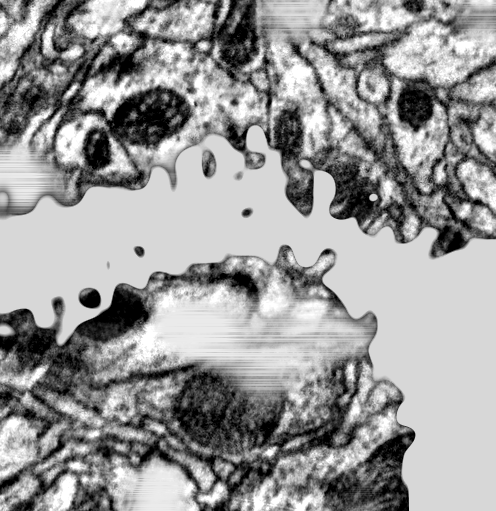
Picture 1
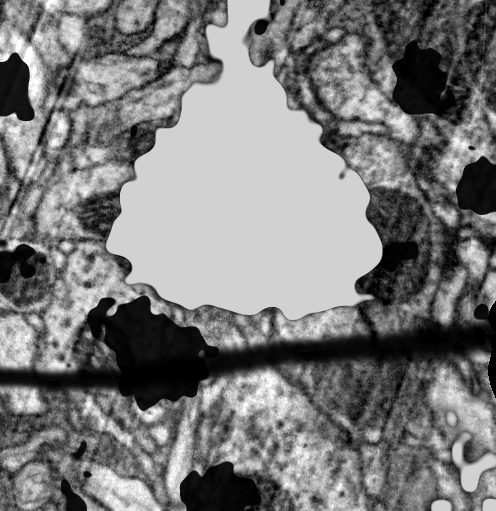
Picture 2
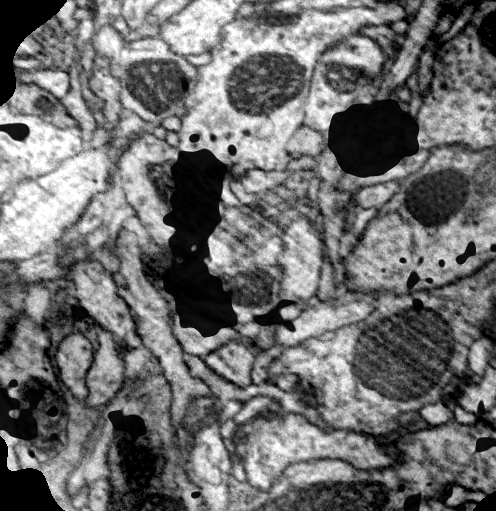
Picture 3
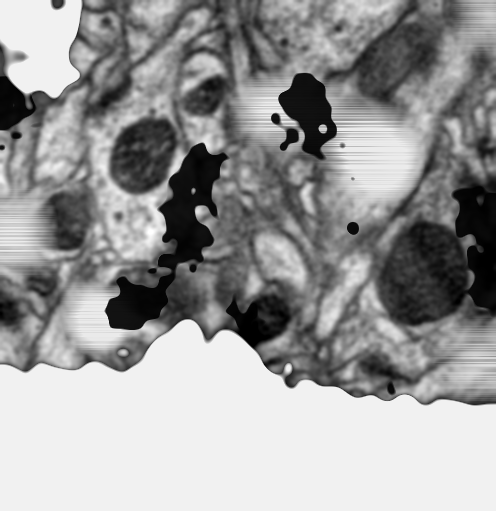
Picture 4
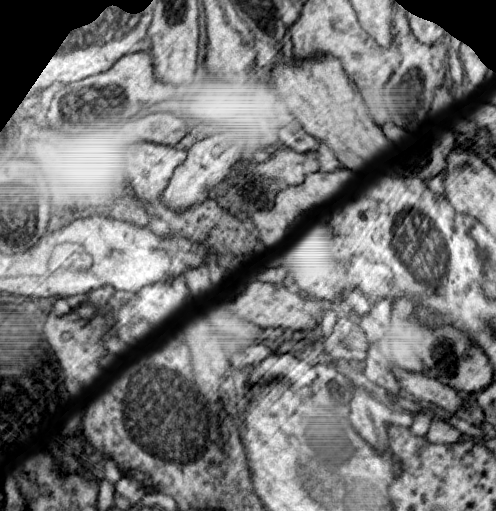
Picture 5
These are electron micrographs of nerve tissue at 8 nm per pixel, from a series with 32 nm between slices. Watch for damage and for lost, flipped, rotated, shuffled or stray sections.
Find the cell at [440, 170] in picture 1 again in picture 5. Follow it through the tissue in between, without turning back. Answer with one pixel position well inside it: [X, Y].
[148, 167]

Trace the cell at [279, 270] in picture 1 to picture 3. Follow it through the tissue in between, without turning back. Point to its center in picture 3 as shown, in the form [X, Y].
[299, 257]

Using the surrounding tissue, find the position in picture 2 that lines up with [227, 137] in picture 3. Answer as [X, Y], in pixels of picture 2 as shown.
[112, 289]

